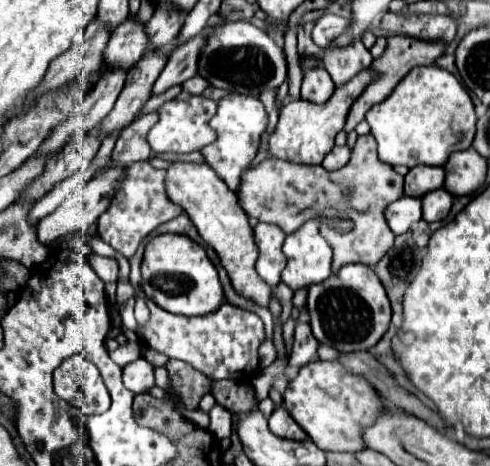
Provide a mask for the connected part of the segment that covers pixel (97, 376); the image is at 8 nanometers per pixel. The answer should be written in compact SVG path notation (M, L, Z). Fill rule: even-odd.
M81 355L67 357L53 373L55 393L77 407L83 415L105 413L109 409L109 393L99 369Z

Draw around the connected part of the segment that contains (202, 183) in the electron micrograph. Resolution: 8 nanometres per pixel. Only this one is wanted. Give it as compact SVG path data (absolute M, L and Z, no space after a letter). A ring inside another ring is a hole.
M173 161L165 169L165 191L167 197L181 205L193 225L197 227L199 235L207 245L211 245L223 267L227 269L233 287L253 299L255 303L267 307L271 289L265 285L265 281L259 281L255 273L255 261L257 261L257 247L253 241L253 229L247 223L247 215L241 209L237 197L231 193L231 189L225 185L225 181L215 173L213 167L207 163L189 163L189 161Z

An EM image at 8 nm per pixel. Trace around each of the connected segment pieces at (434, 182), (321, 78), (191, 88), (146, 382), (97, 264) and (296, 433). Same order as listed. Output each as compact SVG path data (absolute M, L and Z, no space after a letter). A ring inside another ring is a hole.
M417 165L405 175L405 195L421 199L425 193L443 187L445 169L443 167L425 167Z
M323 67L305 71L303 85L301 85L301 99L323 105L325 101L329 101L333 91L335 91L335 85Z
M195 75L195 77L191 77L189 81L185 81L181 87L183 87L183 91L187 91L187 93L203 93L203 89L207 87L207 81L205 81L203 77Z
M137 359L123 367L123 385L133 391L135 395L147 393L155 381L153 381L153 365L145 359Z
M87 257L87 259L103 283L117 283L119 267L115 259L111 257Z
M277 407L273 411L273 415L269 417L269 429L271 429L271 433L275 433L277 437L283 437L283 439L295 439L295 441L307 439L305 431L293 421L293 417L289 417L289 413L283 407Z

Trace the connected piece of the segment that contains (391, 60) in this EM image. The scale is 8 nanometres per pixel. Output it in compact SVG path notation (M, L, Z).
M395 35L387 39L387 47L383 51L381 57L373 59L371 63L371 69L379 73L379 77L375 81L371 81L363 93L355 99L355 103L351 105L349 109L349 115L347 115L347 121L345 121L345 131L353 131L357 123L363 121L365 113L369 107L373 107L375 103L381 103L385 97L389 97L389 93L395 89L395 85L405 77L405 73L409 73L409 69L417 67L417 65L431 65L435 63L435 59L443 53L443 43L425 43L425 41L417 41L417 39L411 39L411 37L403 37L403 35Z

